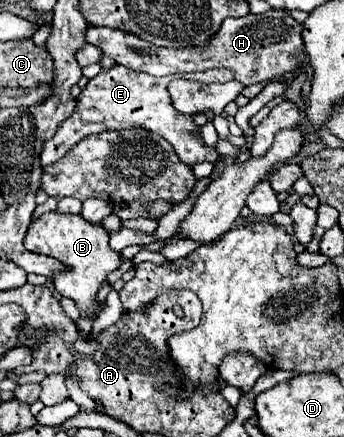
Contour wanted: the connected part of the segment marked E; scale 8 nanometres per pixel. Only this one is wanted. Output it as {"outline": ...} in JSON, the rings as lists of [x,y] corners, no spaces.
{"outline":[[[115,64],[107,70],[103,68],[81,90],[81,96],[77,98],[75,114],[71,114],[71,118],[67,118],[65,122],[61,122],[59,130],[53,134],[53,138],[49,138],[43,144],[41,164],[47,166],[49,162],[63,158],[85,136],[91,136],[95,132],[105,132],[105,130],[123,130],[123,126],[143,126],[151,132],[163,134],[163,138],[167,138],[173,144],[179,158],[189,166],[195,166],[197,162],[205,162],[205,160],[215,164],[219,154],[215,148],[211,148],[203,142],[193,118],[187,118],[185,114],[175,114],[175,108],[171,106],[167,84],[173,78],[177,78],[177,76],[157,78],[157,76],[143,74],[143,72],[137,72],[127,66],[119,66],[119,64]]]}

